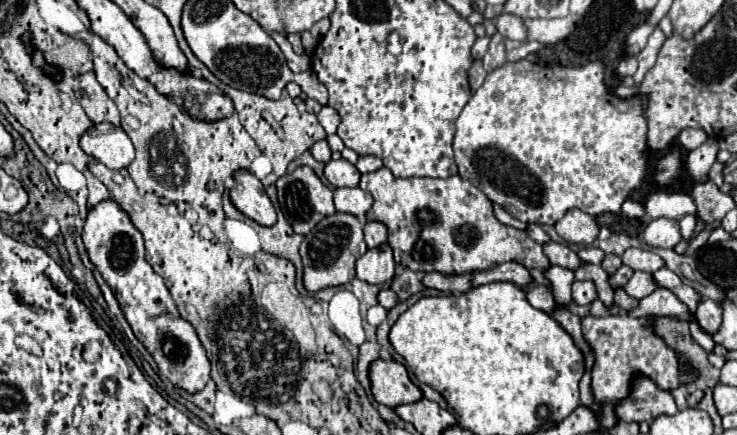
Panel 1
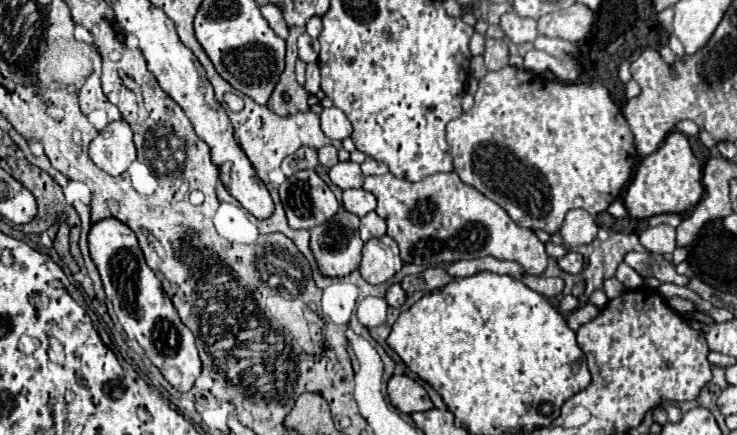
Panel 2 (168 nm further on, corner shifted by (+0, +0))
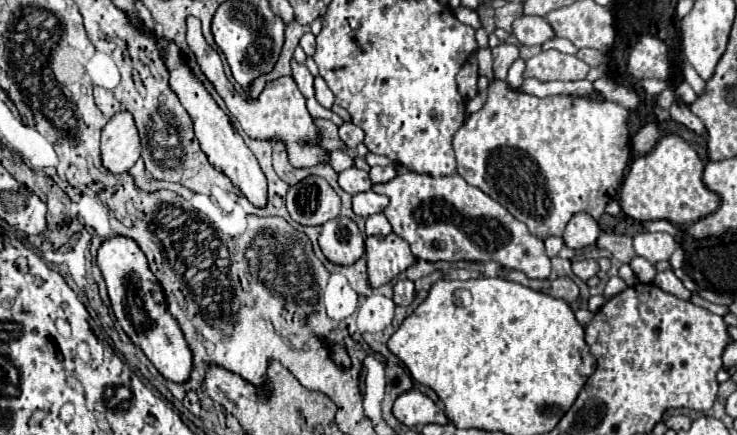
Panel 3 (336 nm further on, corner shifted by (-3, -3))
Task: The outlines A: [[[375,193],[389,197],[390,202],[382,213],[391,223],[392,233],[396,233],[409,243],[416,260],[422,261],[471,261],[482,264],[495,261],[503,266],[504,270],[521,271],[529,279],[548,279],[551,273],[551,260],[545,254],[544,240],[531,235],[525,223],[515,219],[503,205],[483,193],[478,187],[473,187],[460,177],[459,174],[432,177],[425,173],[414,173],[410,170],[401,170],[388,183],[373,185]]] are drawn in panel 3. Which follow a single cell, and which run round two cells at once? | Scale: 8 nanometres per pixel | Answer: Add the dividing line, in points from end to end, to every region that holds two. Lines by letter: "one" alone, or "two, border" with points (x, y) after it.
A: one

